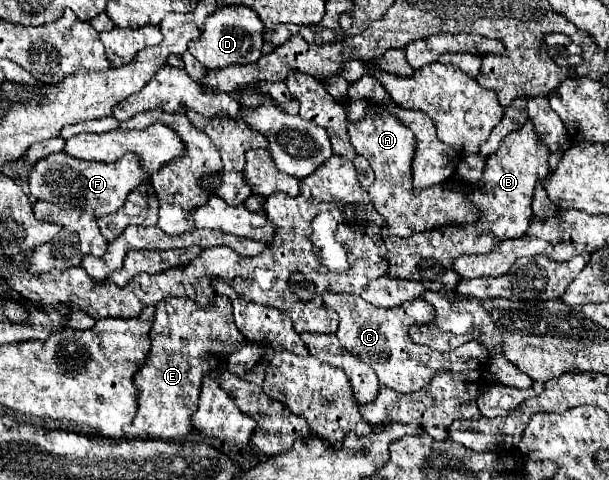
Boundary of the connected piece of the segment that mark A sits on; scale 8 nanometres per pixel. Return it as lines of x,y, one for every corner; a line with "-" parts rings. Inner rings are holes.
382,105
378,109
366,113
364,119
348,125
348,137
354,145
354,151
368,159
370,167
376,173
374,185
368,189
376,211
384,218
382,236
409,237
416,231
432,231
444,225
474,225
480,221
482,211
466,199
464,181
452,179
442,185
432,185
422,193
414,193
412,189
412,157
416,149
414,133
398,121
392,113
388,113

